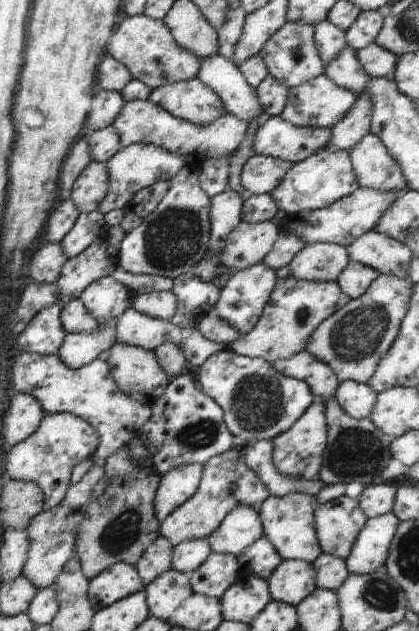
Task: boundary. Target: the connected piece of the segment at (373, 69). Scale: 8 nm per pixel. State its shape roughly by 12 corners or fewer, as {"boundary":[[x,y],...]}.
{"boundary":[[372,43],[356,53],[369,77],[394,74],[399,56]]}

